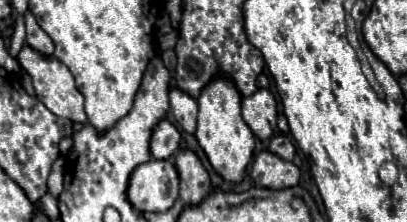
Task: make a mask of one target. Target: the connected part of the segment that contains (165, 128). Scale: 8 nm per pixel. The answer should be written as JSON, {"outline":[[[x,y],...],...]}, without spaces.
{"outline":[[[163,118],[153,128],[153,134],[151,134],[151,142],[149,142],[151,156],[155,160],[167,160],[167,158],[171,158],[171,154],[179,148],[179,140],[181,140],[179,130],[167,118]]]}

